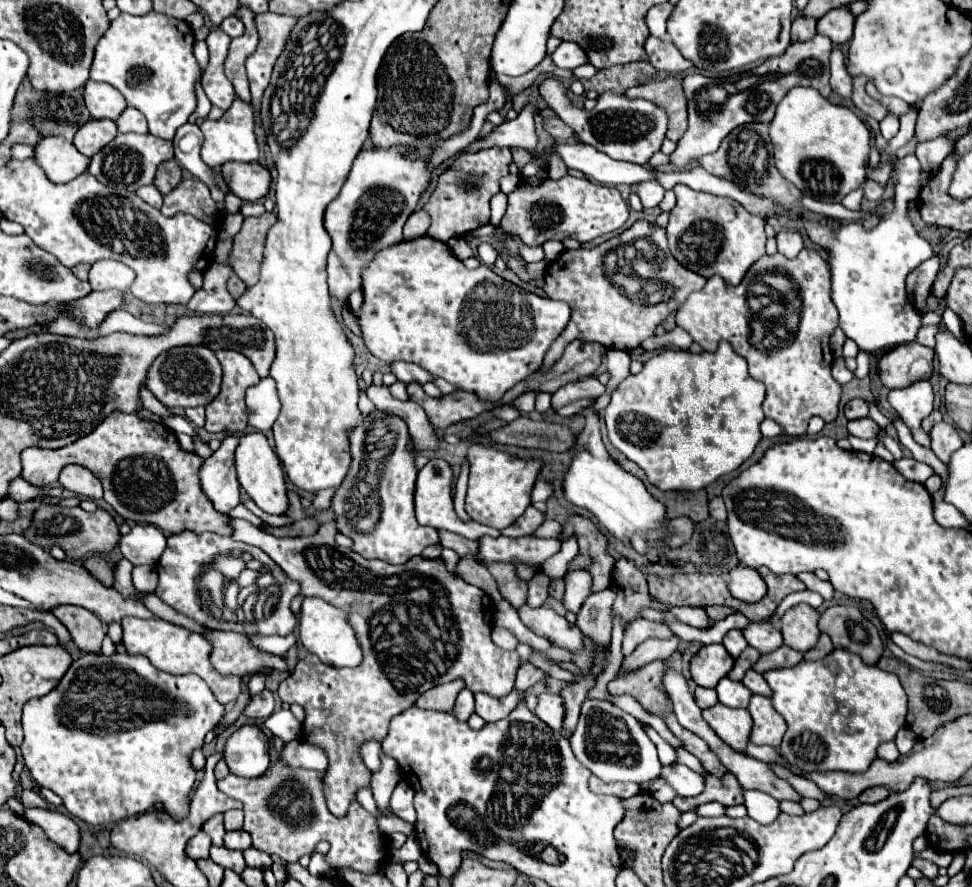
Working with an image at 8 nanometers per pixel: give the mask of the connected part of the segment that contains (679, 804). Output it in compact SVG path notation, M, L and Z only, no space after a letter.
M705 773L703 779L705 779L703 793L697 797L691 797L687 801L673 801L677 809L681 809L685 813L689 809L699 807L701 803L707 803L707 801L719 801L723 805L743 803L743 789L741 789L739 781L735 779L735 775L725 773L723 777L715 777L711 773Z

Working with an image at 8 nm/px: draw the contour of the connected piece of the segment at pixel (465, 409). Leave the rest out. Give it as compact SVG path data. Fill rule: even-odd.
M413 383L413 385L407 385L407 393L409 393L411 401L419 403L425 409L425 413L431 421L431 427L435 431L443 431L453 423L459 423L459 421L477 417L483 411L495 409L493 403L479 401L475 395L463 393L463 391L455 391L455 393L433 399L423 393L419 383Z

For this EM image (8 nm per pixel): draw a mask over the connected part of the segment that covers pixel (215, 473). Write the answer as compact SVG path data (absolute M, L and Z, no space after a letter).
M229 435L221 441L221 447L211 453L211 457L203 459L203 465L199 467L201 489L223 515L241 503L241 485L237 481L233 457L237 443L239 439Z

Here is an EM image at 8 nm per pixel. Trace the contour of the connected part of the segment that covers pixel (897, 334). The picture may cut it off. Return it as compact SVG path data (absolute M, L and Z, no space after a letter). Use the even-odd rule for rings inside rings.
M919 103L900 118L898 134L881 151L881 161L889 163L897 183L895 183L895 211L879 221L871 231L863 229L861 223L843 223L837 231L831 227L821 227L813 221L805 221L807 235L811 241L829 251L831 265L831 299L839 311L839 327L853 339L863 351L891 349L901 343L915 341L917 329L921 327L921 313L913 307L905 293L905 277L923 261L933 255L933 247L919 237L911 221L905 217L907 201L917 199L921 167L915 155L899 158L897 149L909 142L915 132Z

